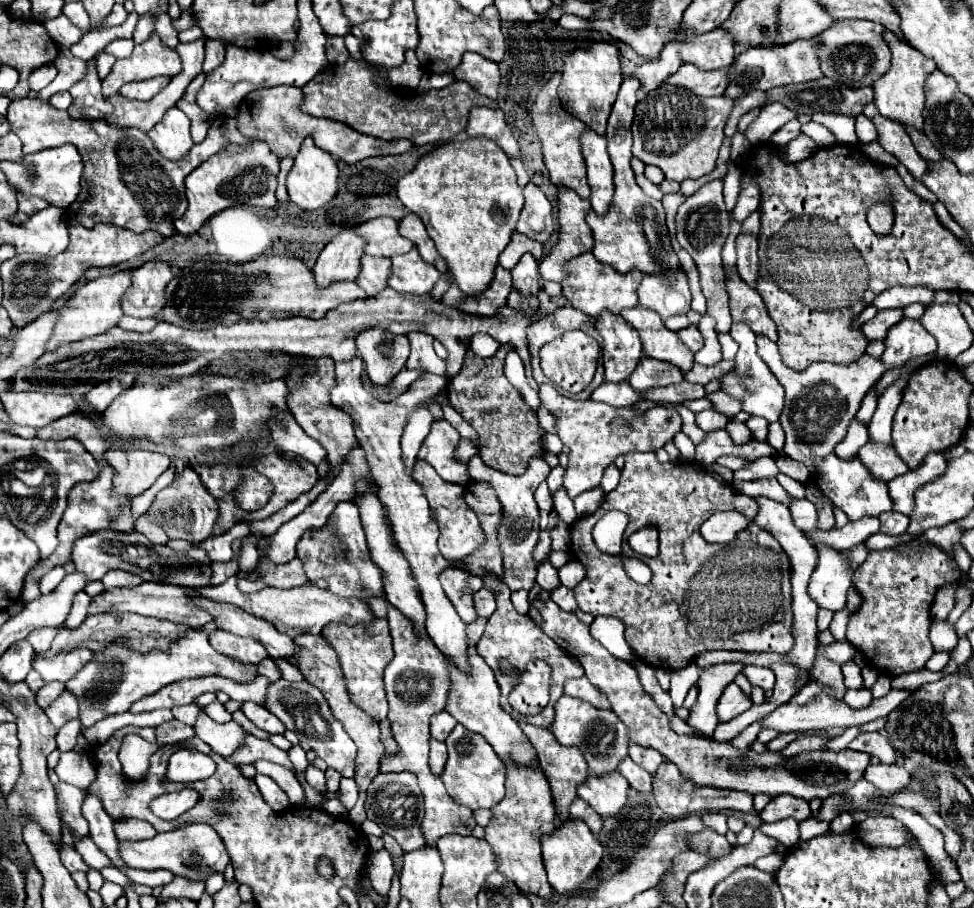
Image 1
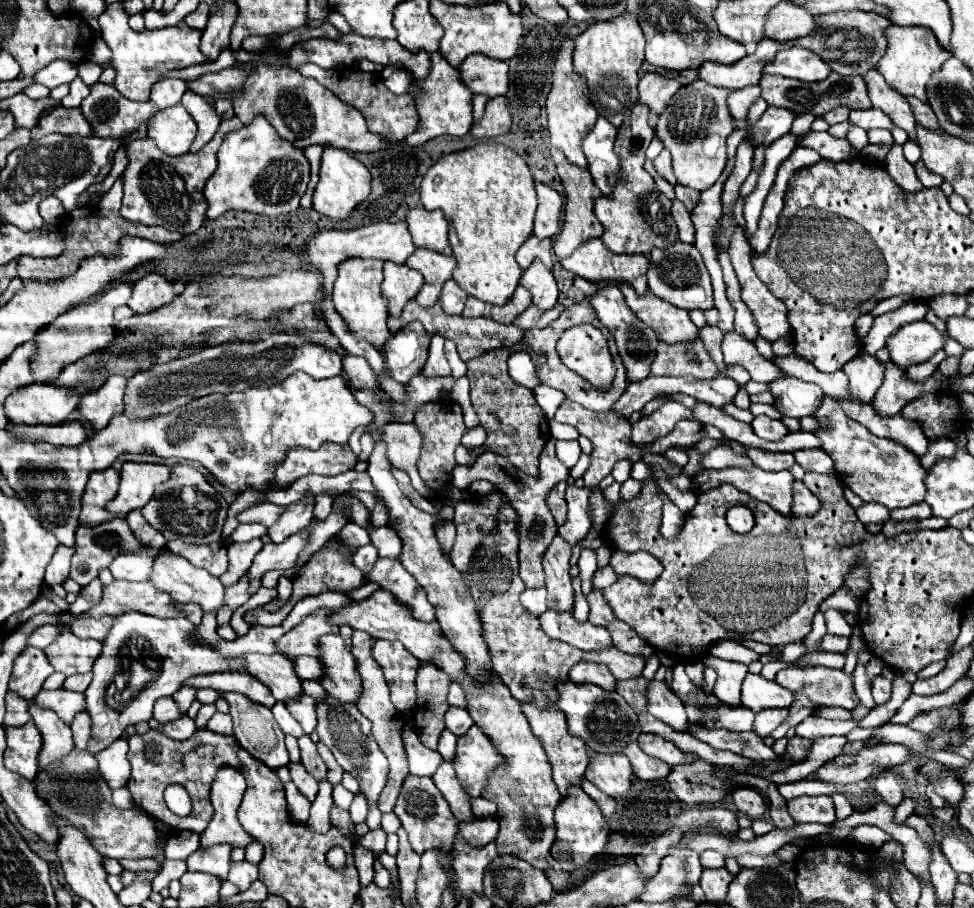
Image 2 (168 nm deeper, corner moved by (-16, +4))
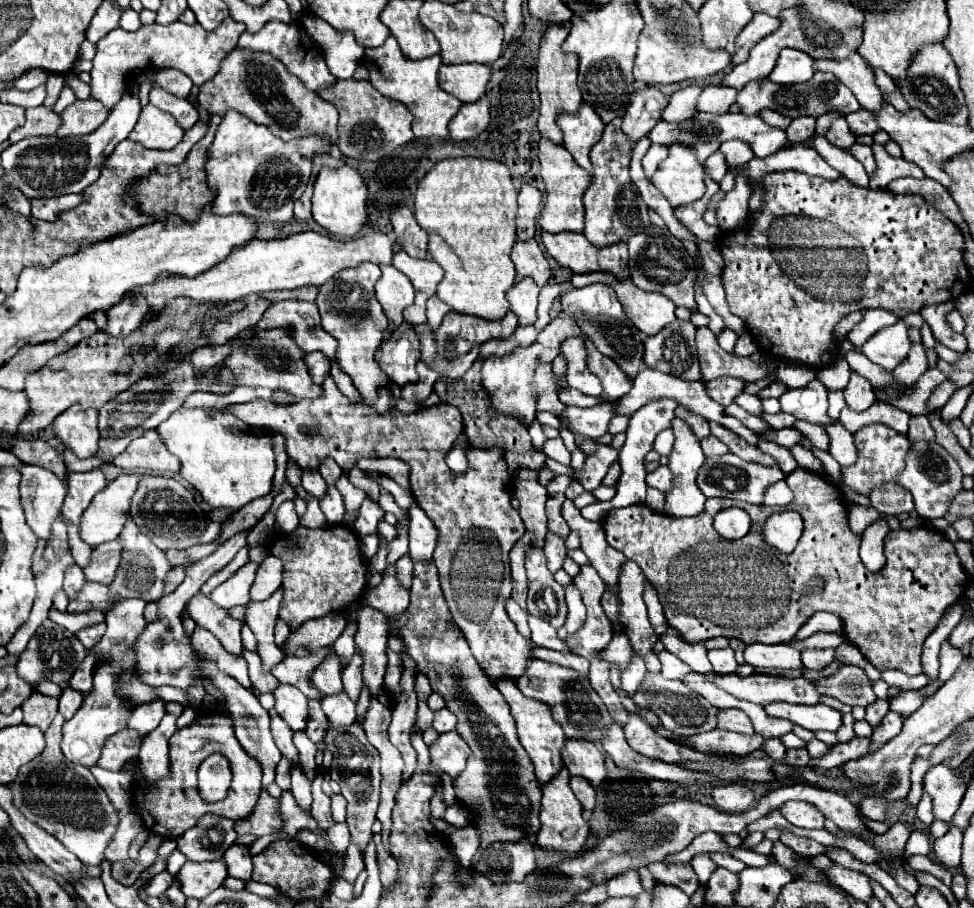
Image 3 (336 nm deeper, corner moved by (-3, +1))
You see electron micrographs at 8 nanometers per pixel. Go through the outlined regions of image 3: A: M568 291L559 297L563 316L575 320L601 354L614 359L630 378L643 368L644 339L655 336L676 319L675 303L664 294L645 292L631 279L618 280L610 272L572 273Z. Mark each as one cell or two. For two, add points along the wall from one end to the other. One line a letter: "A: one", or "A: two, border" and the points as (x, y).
A: two, border (569, 287), (583, 287), (594, 282), (603, 283), (614, 292), (626, 317), (645, 336)

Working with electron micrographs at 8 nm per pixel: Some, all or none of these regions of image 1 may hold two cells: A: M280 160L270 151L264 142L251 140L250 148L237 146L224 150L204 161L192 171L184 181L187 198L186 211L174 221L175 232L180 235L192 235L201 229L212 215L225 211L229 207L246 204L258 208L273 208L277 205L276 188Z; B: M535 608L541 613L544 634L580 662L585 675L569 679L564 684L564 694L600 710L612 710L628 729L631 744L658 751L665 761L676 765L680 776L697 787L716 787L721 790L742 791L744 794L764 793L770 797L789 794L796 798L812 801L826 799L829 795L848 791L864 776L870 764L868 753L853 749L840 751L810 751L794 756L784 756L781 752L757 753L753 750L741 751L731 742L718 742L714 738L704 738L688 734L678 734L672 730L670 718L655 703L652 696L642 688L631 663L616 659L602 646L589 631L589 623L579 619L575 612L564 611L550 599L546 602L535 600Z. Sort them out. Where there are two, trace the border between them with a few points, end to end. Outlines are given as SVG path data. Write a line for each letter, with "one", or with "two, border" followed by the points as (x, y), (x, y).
A: one
B: two, border (585, 673), (588, 681), (606, 697), (611, 709)

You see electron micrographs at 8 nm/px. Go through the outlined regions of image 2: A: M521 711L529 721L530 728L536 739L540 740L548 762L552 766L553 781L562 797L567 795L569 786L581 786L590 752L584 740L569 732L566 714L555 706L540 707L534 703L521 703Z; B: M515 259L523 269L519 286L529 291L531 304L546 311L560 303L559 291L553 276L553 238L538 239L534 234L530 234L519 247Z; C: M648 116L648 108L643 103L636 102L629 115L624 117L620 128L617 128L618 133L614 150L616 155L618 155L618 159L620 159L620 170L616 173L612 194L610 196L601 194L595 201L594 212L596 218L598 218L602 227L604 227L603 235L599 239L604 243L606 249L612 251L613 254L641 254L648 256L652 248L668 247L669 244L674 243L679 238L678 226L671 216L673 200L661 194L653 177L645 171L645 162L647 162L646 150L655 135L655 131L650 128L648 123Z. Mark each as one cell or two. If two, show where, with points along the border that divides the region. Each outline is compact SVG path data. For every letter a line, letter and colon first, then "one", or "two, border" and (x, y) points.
A: one
B: two, border (523, 270), (533, 261), (537, 260), (552, 270)
C: one

